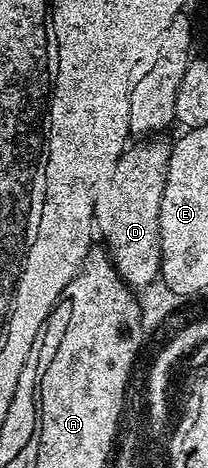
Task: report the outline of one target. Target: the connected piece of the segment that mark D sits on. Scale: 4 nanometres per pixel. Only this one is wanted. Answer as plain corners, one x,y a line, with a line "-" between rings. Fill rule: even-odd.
145,137
130,142
116,156
108,172
109,180
100,184
91,199
96,230
97,227
101,230
109,258
122,281
130,287
147,286
158,278
161,270
159,209
163,205
163,189
167,185
167,169
173,152
173,143
161,138
165,137

